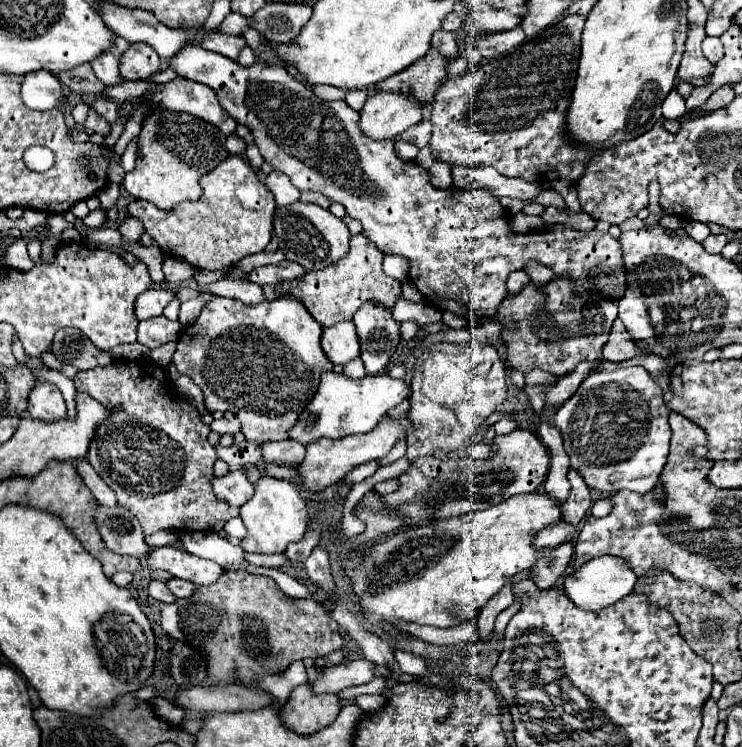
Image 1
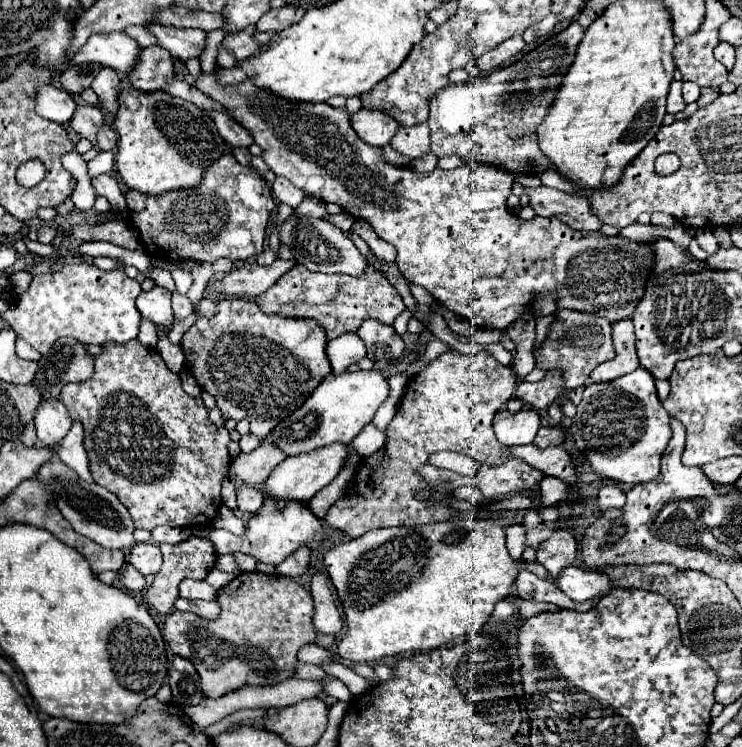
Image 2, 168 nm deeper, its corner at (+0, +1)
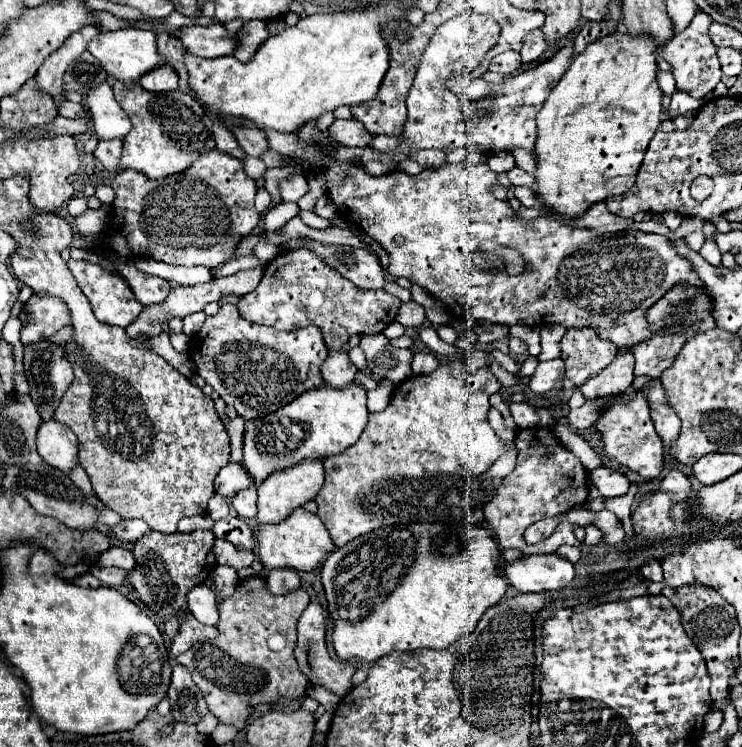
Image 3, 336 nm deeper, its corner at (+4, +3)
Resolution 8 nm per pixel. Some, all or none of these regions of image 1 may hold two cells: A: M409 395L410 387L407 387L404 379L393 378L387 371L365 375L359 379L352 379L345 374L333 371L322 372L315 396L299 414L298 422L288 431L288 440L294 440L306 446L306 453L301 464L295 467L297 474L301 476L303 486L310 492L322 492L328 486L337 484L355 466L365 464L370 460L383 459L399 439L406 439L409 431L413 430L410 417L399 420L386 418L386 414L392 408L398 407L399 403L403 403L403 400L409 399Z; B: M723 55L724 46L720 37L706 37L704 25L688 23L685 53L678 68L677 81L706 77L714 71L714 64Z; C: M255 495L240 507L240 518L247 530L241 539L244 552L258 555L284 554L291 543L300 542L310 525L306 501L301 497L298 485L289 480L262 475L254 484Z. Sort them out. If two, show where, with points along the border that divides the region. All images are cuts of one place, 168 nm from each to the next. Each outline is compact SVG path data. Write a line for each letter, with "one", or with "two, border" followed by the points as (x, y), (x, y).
A: two, border (385, 417), (369, 431), (353, 433), (337, 439), (320, 437), (306, 447)
B: two, border (705, 36), (701, 43), (701, 53), (713, 65)
C: one

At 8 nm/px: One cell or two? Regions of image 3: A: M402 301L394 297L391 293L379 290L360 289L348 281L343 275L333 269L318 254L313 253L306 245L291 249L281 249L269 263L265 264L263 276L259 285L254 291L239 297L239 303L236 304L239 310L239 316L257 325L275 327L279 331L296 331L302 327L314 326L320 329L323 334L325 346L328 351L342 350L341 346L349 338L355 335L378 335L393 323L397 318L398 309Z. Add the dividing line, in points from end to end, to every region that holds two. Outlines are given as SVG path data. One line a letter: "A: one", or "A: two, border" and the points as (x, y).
A: one

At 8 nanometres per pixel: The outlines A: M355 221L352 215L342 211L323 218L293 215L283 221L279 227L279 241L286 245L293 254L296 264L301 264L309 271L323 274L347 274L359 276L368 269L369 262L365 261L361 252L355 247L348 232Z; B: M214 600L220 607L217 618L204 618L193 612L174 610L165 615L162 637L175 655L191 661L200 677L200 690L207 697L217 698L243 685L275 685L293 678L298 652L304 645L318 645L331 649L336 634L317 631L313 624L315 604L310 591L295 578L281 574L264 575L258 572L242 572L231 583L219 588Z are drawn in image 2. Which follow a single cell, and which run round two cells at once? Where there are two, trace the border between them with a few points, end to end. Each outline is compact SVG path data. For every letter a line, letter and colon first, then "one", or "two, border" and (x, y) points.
A: two, border (323, 218), (330, 220), (347, 233)
B: one

